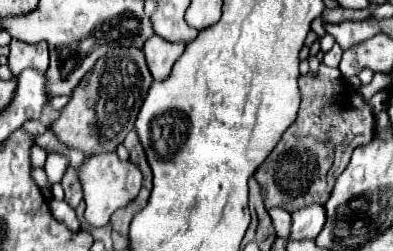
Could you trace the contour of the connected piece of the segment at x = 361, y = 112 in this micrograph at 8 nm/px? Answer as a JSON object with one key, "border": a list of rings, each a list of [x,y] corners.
{"border":[[[319,67],[319,73],[307,73],[299,79],[301,85],[301,107],[299,107],[299,115],[295,119],[295,123],[291,127],[311,127],[311,131],[315,131],[315,135],[305,135],[299,131],[285,131],[281,141],[277,143],[277,147],[271,151],[271,155],[263,161],[263,165],[257,169],[257,183],[261,185],[261,193],[265,199],[265,207],[281,207],[289,213],[299,211],[303,207],[309,207],[313,203],[321,203],[325,205],[329,195],[331,195],[331,187],[327,183],[327,173],[333,171],[333,175],[341,175],[345,167],[331,167],[333,159],[351,159],[351,153],[355,147],[369,143],[373,139],[373,127],[375,127],[375,119],[373,113],[367,105],[367,101],[355,91],[355,87],[349,85],[349,81],[339,75],[337,69],[331,67]]]}

